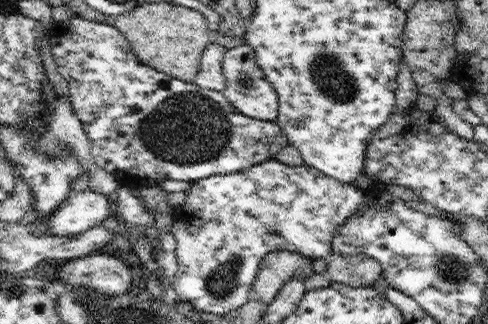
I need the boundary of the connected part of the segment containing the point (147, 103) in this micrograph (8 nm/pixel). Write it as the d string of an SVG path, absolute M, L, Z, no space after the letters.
M75 16L56 21L47 32L58 72L68 82L74 112L88 135L90 156L121 186L140 189L168 179L193 183L215 174L248 170L259 162L274 159L289 144L275 121L242 114L222 91L201 88L144 64L133 53L128 39L112 25Z

